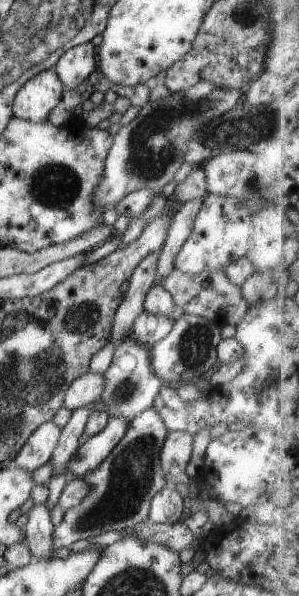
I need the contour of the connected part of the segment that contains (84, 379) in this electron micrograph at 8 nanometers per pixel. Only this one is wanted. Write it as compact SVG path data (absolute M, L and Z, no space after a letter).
M85 371L66 388L62 406L72 412L77 407L96 402L100 398L104 382L103 374Z

